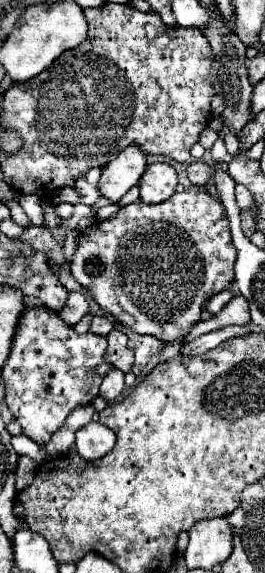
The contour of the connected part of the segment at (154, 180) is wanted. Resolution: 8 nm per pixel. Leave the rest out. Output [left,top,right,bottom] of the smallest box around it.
[139,163,177,203]

